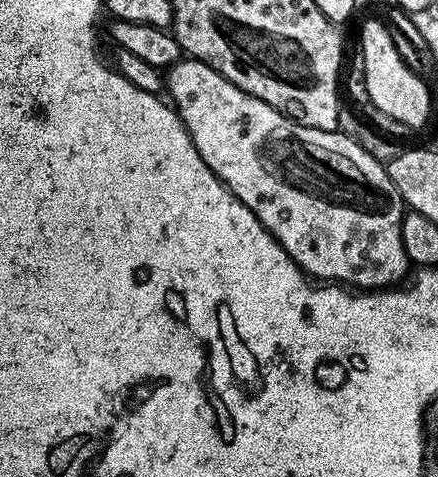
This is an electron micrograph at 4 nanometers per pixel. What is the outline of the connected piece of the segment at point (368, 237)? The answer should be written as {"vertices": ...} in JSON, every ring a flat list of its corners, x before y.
{"vertices":[[182,57,181,61,175,63,174,66,168,67,163,82,167,87,167,94,169,90,170,96,168,95,168,97,171,99,173,109,177,111,181,122,187,128,187,132,199,152,199,156,203,156,203,164,207,164,207,168,211,168,211,172,215,172,217,179,244,206,251,208,251,212,255,212,259,224,263,224,263,228,283,247,287,252,287,256,291,256,291,260,295,260,297,267,306,276,313,280,320,280,325,284,340,284,346,288,356,288,361,292,389,288,394,284,401,284,406,281,407,275,411,270,411,263,407,252,403,252,403,236,401,235,403,201,400,192,396,190,395,184,389,179,386,167,378,158,372,158,360,144,337,130,307,128,303,124,293,122,287,115,279,113,275,108,271,108,271,104,267,104,263,100,243,92,238,86,228,82,222,74,215,72,197,58]]}

